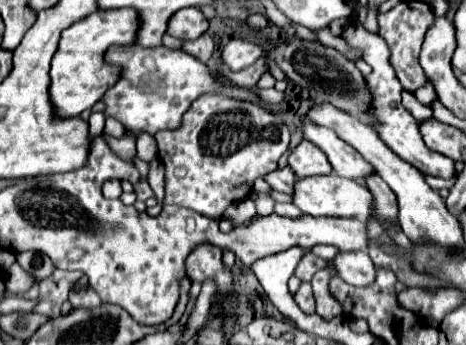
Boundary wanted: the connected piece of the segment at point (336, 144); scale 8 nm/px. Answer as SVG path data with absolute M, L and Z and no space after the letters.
M306 115L302 117L302 131L304 131L306 141L314 143L328 155L328 161L336 175L346 177L346 179L360 179L374 171L372 165L366 163L354 147L348 147L348 143L336 137L332 129L312 125Z

